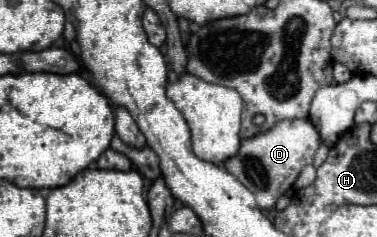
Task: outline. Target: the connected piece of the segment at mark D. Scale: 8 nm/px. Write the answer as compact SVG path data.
M282 120L264 134L244 138L240 142L238 154L228 158L224 162L224 168L256 196L256 202L262 210L270 210L274 208L276 200L288 188L292 188L300 170L308 164L308 158L312 164L318 146L320 146L320 134L310 120Z

